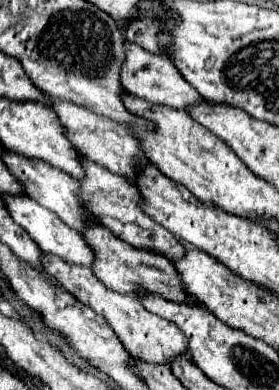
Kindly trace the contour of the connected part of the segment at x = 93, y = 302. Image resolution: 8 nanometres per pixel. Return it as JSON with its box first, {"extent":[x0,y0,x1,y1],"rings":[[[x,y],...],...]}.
{"extent":[41,253,187,365],"rings":[[[41,253],[41,267],[51,277],[57,277],[61,287],[65,287],[69,293],[73,293],[81,303],[89,305],[95,313],[103,315],[107,319],[107,323],[111,325],[111,329],[115,331],[115,335],[119,337],[119,341],[125,345],[125,349],[131,355],[145,357],[145,361],[165,361],[165,365],[169,365],[169,361],[175,355],[187,351],[187,341],[185,341],[185,335],[181,333],[181,329],[177,329],[173,323],[165,321],[163,317],[157,317],[157,315],[149,313],[147,309],[143,309],[143,305],[135,297],[135,293],[117,293],[117,291],[101,285],[101,281],[97,281],[97,277],[93,277],[93,271],[89,267],[71,265],[51,253]]]}

